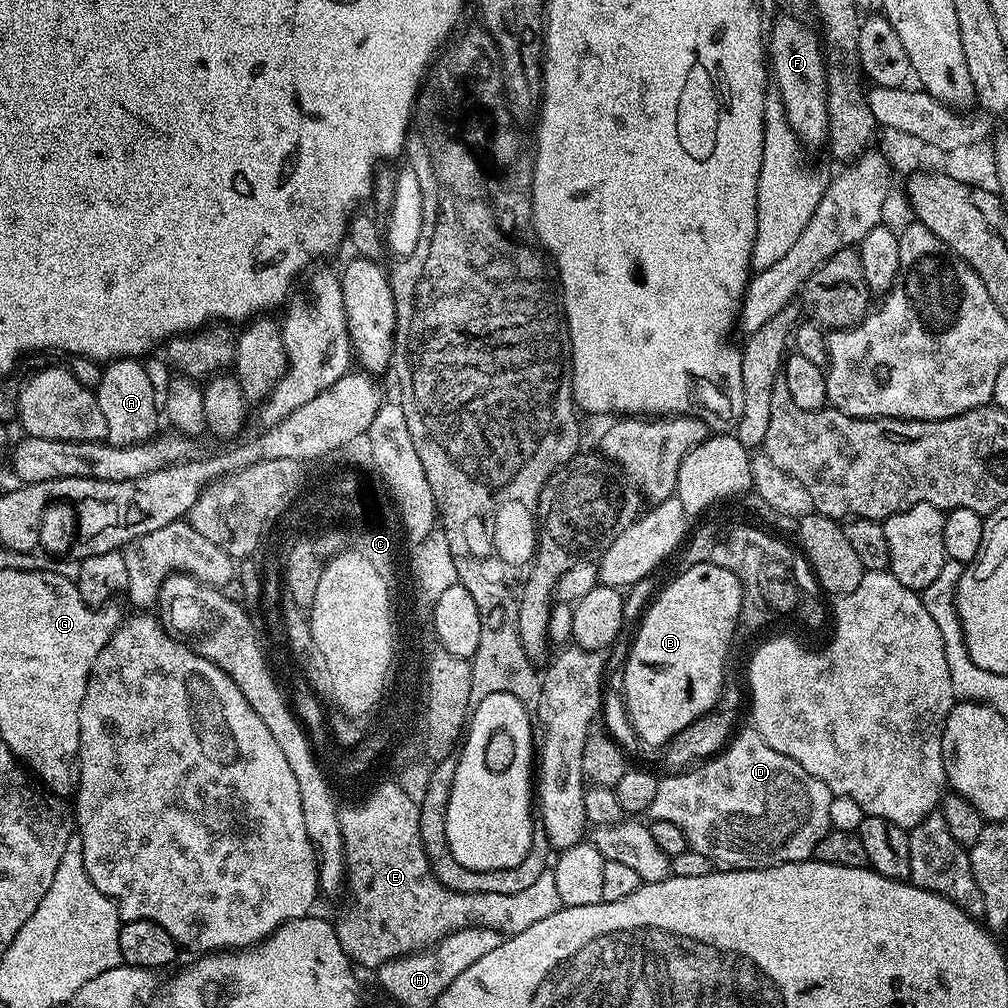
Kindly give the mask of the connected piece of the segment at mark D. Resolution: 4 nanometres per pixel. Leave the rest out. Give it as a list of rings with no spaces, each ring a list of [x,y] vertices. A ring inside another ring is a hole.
[[[755,726],[747,727],[744,729],[741,727],[731,737],[723,751],[717,752],[715,756],[704,760],[699,766],[693,767],[691,770],[680,770],[675,774],[668,774],[666,778],[663,777],[658,786],[658,794],[654,794],[654,802],[650,802],[647,815],[652,820],[674,822],[674,826],[678,826],[678,830],[682,830],[682,834],[686,834],[686,842],[691,851],[706,854],[706,858],[710,858],[713,865],[724,870],[769,868],[775,864],[797,864],[803,860],[813,859],[818,842],[822,842],[824,835],[832,828],[830,802],[834,794],[826,786],[826,782],[814,778],[814,774],[806,774],[806,770],[802,770],[802,766],[798,766],[798,762],[794,762],[794,758],[786,758],[786,754],[778,754],[778,750],[774,750],[774,746],[770,746],[770,742],[766,742],[766,738],[762,738],[762,734]]]

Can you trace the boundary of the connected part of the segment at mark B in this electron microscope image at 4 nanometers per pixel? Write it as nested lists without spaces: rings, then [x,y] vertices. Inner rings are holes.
[[[711,562],[690,565],[657,594],[656,601],[640,620],[636,641],[628,652],[622,683],[624,705],[628,707],[628,716],[641,745],[666,745],[680,731],[719,705],[726,669],[724,659],[728,656],[728,647],[733,647],[732,635],[738,627],[740,610],[744,607],[740,579],[730,574],[730,570]]]

